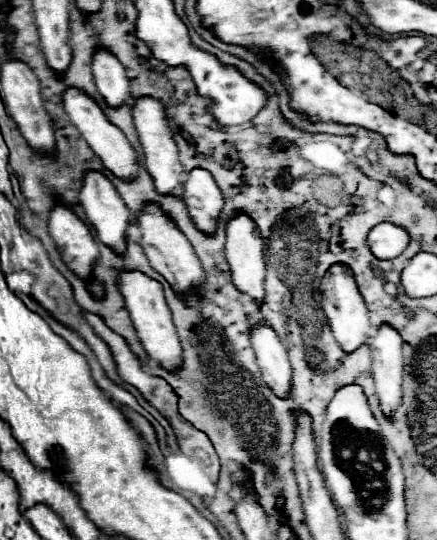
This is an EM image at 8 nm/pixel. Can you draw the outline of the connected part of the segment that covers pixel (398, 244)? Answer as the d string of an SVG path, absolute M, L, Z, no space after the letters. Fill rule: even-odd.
M381 222L375 228L371 228L367 236L367 246L379 260L391 260L397 258L409 244L409 234L395 224Z

